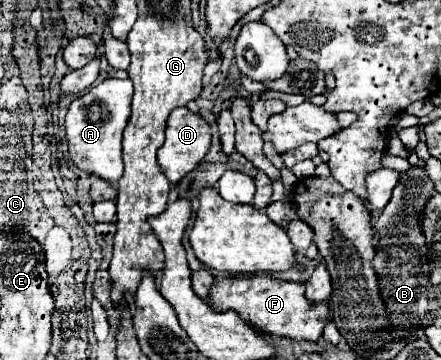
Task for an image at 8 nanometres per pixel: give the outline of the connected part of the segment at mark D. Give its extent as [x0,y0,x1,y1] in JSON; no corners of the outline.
[158,108,210,184]

